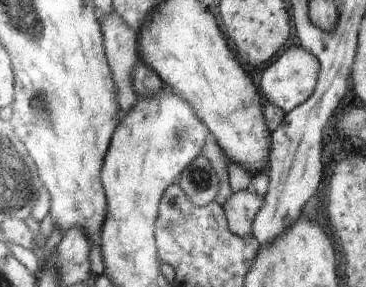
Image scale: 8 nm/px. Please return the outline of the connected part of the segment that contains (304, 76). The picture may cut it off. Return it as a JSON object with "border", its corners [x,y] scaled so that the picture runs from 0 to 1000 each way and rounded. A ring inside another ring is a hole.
{"border":[[[798,146],[790,164],[781,164],[779,181],[754,213],[740,216],[713,258],[713,314],[735,359],[757,366],[779,397],[795,394],[852,334],[866,300],[872,251],[874,220],[863,192]]]}

